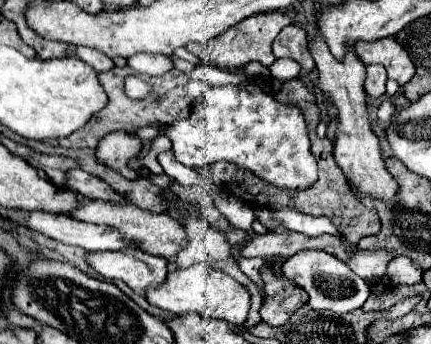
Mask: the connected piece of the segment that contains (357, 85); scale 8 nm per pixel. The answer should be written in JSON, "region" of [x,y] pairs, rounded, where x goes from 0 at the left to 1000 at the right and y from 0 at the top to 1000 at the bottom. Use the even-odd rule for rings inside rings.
{"region":[[[735,102],[717,125],[722,160],[731,172],[735,206],[740,206],[740,259],[745,270],[759,270],[773,282],[773,299],[782,311],[782,340],[787,340],[787,369],[777,381],[777,427],[773,427],[773,456],[800,515],[838,555],[838,567],[861,567],[879,573],[893,590],[912,584],[921,561],[921,532],[907,520],[889,456],[884,456],[884,427],[879,404],[861,381],[861,352],[852,334],[852,305],[847,305],[847,189],[828,160],[805,160],[805,183],[787,183],[768,148],[759,148],[759,131],[749,125],[749,108]]]}

